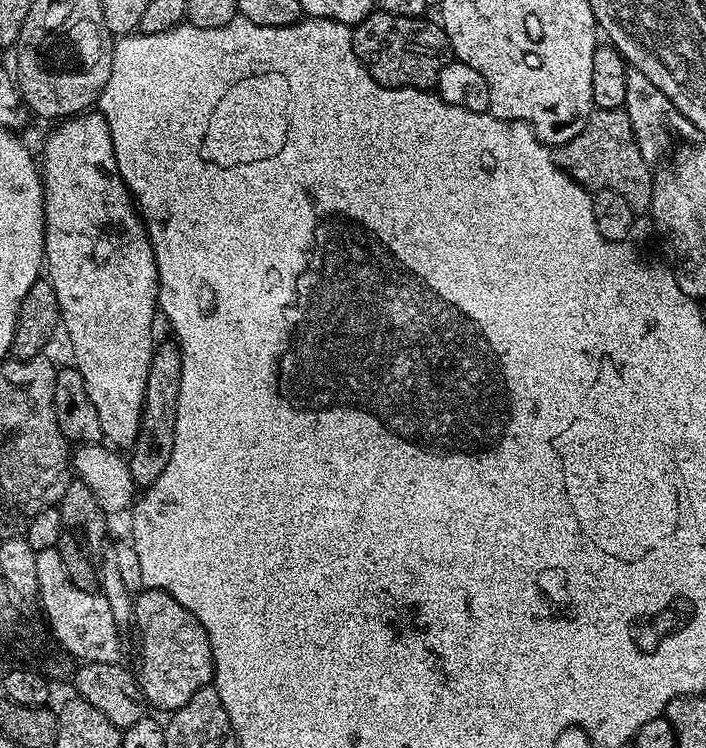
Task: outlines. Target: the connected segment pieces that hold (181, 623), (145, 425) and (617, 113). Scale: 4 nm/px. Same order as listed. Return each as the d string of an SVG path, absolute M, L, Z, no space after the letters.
M144 588L135 593L132 606L132 624L140 635L140 672L138 679L144 691L144 699L156 708L165 708L171 714L186 706L198 690L213 683L216 667L212 657L210 638L206 630L168 592L157 588Z
M175 343L155 345L150 370L146 378L144 405L140 411L140 433L136 443L131 445L132 456L127 457L128 469L138 486L150 486L166 470L170 454L174 450L174 430L178 418L178 394L182 382L182 358Z
M623 107L596 108L593 110L588 116L587 122L582 126L582 130L578 134L574 134L574 138L570 138L570 142L555 145L552 161L575 184L581 184L593 193L602 190L614 190L618 194L622 194L622 198L626 198L626 202L630 202L630 210L634 214L647 213L652 207L654 172L653 169L648 169L651 168L649 161L642 158L642 150L634 138L634 126L630 126L630 118L624 113Z

